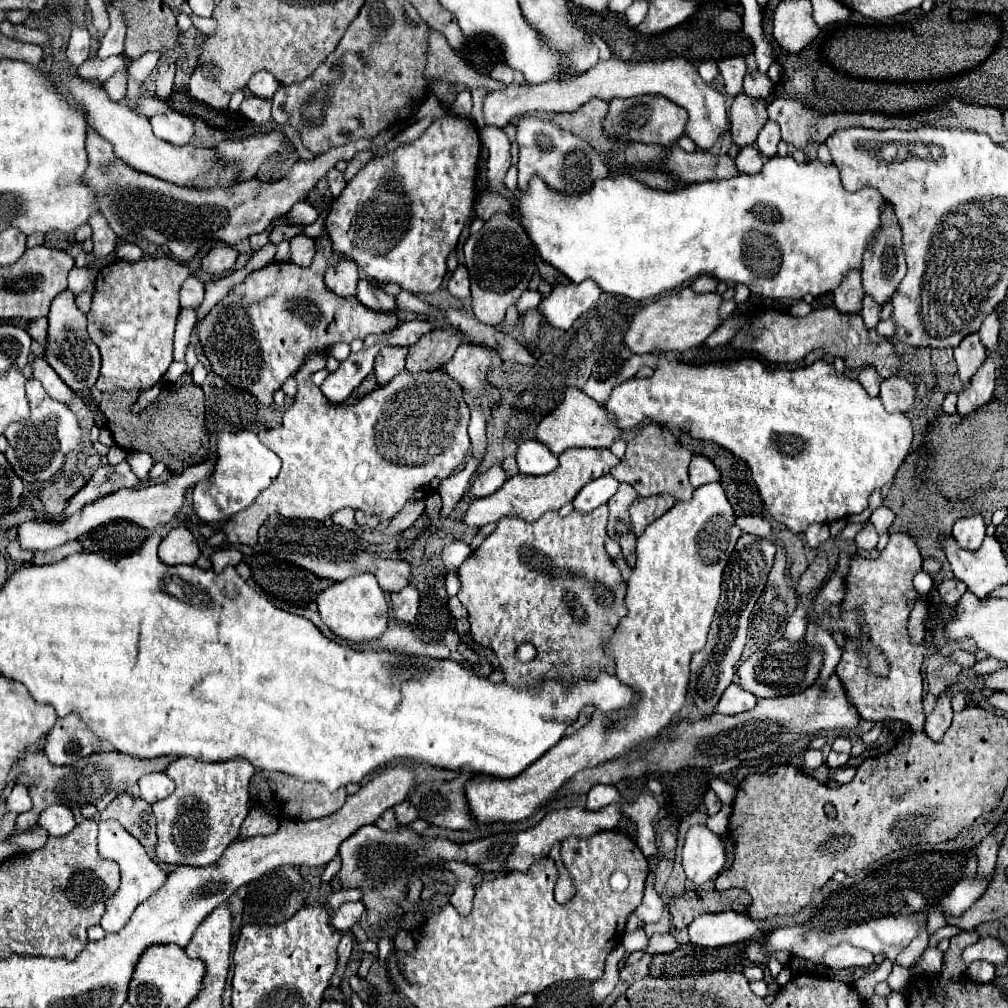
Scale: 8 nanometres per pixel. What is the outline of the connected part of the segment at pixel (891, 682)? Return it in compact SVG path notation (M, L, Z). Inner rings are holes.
M906 533L890 535L890 543L880 553L878 559L864 559L854 555L850 565L850 575L846 579L846 597L840 603L842 609L862 609L866 625L870 629L870 641L882 649L890 663L888 677L876 677L868 673L866 659L858 655L854 641L848 641L848 649L842 653L842 661L836 667L840 681L856 705L858 713L866 721L878 719L900 719L906 721L916 733L924 731L924 713L922 713L922 677L920 665L926 655L924 645L912 645L906 623L914 605L916 589L912 585L914 575L922 569L922 555L914 539Z

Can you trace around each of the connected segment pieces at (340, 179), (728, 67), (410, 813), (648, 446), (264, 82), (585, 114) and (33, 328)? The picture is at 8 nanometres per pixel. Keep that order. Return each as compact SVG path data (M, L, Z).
M336 169L328 171L328 183L330 183L330 191L332 191L334 197L340 197L342 191L346 189L346 179L344 179L344 175L342 175L340 171L336 171Z
M730 57L730 59L722 59L718 63L718 69L724 77L724 87L726 93L736 97L744 91L742 87L742 79L744 79L744 57Z
M404 801L404 803L396 805L394 811L396 811L396 819L398 819L398 823L400 823L402 827L404 827L404 825L410 825L412 821L418 819L418 809L416 809L410 801Z
M650 423L644 425L640 431L636 431L636 435L628 441L628 449L624 459L620 459L620 463L616 467L612 467L610 475L618 481L630 483L638 497L652 497L652 495L674 495L676 501L688 501L692 499L692 485L688 481L688 463L690 463L692 453L680 445L678 437L668 431L666 427L658 425L658 423Z
M258 71L258 73L252 75L250 81L248 81L248 89L250 89L256 97L260 97L260 99L272 99L274 93L278 91L278 87L280 87L280 83L278 83L278 81L274 79L274 75L268 73L268 71Z
M600 99L588 101L584 107L580 107L576 113L558 113L552 117L552 123L558 127L582 137L588 141L606 161L610 159L614 151L614 143L608 141L602 135L602 119L608 111L608 103Z
M41 317L32 321L28 325L28 333L32 335L32 339L36 339L44 349L46 349L46 335L48 335L48 319Z

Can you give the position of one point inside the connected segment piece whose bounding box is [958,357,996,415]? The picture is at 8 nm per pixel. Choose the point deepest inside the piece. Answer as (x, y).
(979, 392)

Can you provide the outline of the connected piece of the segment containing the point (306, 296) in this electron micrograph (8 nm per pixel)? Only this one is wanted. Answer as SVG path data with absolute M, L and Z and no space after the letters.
M316 251L312 265L306 269L294 263L270 263L268 267L254 271L242 285L236 285L202 321L198 321L198 335L212 371L230 385L250 391L262 405L272 405L274 391L278 391L286 379L302 367L310 353L330 351L330 347L336 343L350 343L352 339L364 339L370 333L388 333L390 329L398 327L400 319L396 313L380 313L364 307L356 297L334 295L324 285L326 265L328 261L324 259L322 251Z

